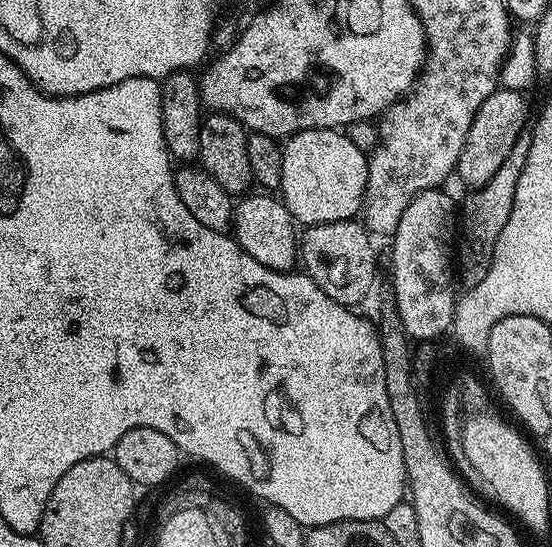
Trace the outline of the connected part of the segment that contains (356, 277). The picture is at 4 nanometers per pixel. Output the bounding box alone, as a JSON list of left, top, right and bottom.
[298,219,377,308]

